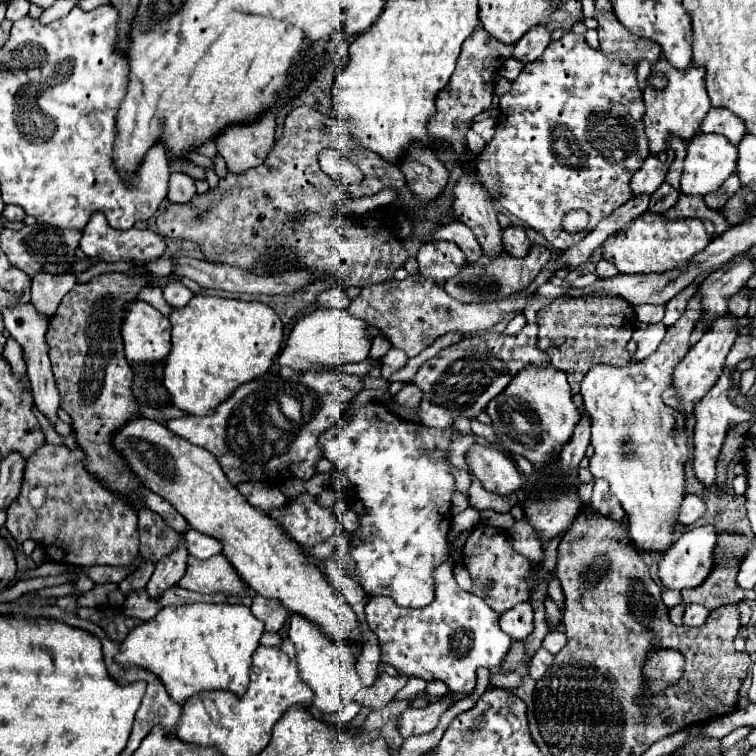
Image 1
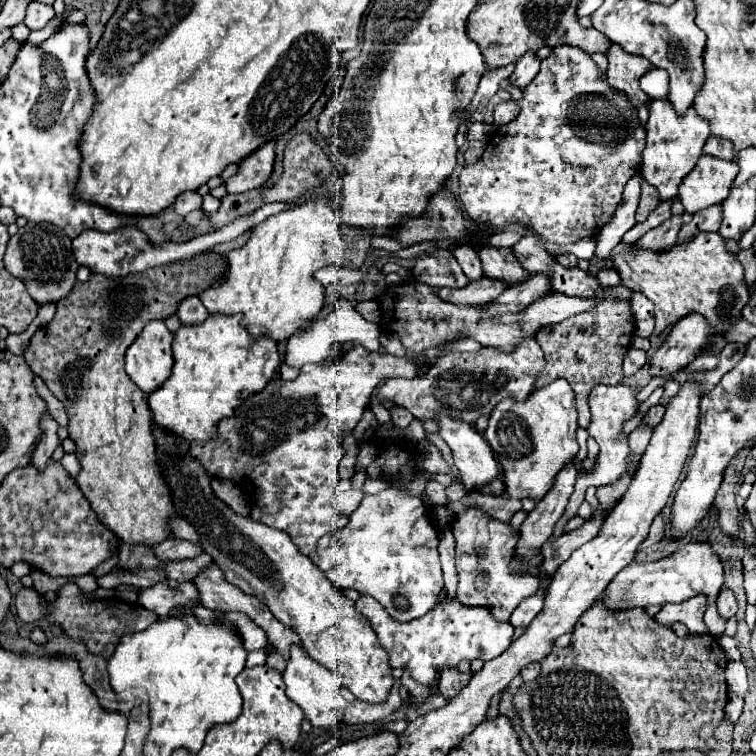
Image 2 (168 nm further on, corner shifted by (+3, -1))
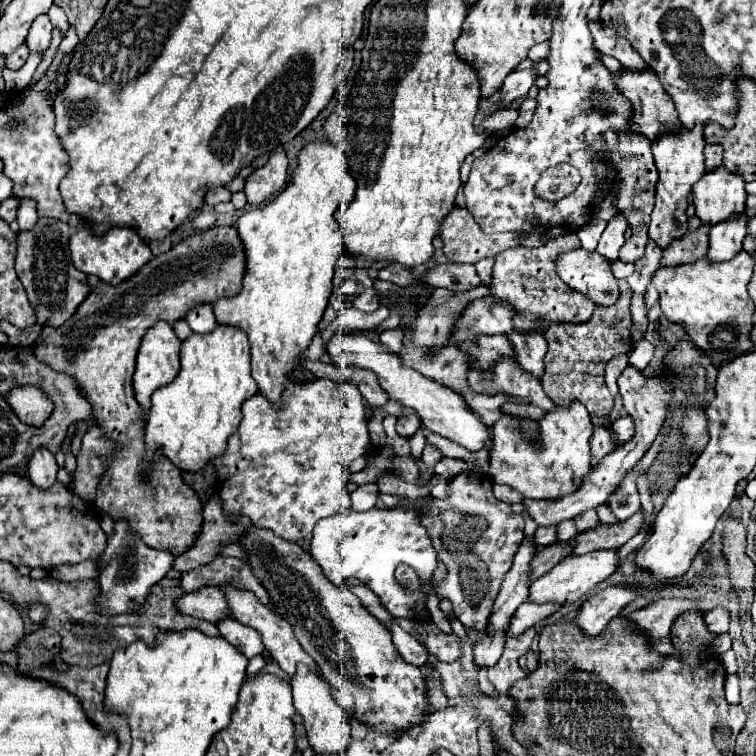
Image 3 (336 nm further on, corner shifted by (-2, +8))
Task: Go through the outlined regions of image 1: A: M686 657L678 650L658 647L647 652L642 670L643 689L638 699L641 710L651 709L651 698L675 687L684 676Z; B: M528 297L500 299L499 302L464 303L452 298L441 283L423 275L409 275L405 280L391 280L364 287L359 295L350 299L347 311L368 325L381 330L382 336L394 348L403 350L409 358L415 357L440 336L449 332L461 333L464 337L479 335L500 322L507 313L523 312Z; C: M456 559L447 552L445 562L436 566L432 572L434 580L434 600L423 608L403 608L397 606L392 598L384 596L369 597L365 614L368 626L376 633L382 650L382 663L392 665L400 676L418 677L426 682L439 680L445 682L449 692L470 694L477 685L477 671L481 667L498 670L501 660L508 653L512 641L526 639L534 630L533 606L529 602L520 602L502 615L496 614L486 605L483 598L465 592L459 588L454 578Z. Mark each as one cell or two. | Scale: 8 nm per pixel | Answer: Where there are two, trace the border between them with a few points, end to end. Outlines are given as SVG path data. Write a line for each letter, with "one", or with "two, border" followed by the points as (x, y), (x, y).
A: one
B: one
C: two, border (500, 615), (498, 618), (499, 626), (513, 640)

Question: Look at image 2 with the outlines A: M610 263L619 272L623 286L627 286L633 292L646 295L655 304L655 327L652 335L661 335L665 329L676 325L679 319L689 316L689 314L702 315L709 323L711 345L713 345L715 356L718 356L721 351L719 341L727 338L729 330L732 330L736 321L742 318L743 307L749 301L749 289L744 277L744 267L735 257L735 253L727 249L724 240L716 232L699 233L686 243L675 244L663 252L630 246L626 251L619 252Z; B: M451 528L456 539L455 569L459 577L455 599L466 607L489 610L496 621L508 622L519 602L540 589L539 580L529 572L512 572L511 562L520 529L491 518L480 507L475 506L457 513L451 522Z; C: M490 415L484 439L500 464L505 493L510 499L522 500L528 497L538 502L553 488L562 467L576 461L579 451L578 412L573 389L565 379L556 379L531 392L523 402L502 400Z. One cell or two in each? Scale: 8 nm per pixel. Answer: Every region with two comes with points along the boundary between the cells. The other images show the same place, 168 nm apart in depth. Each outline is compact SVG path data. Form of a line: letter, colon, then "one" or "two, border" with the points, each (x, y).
A: one
B: one
C: one

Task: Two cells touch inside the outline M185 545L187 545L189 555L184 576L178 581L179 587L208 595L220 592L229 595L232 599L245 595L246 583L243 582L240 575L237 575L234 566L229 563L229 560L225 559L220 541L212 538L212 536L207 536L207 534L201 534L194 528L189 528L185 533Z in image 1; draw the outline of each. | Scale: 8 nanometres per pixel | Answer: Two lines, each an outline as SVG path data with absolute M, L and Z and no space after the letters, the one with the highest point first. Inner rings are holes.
M194 528L186 530L185 545L187 545L189 555L198 559L207 559L220 555L223 549L220 541L217 541L216 538L201 534Z
M223 554L207 559L188 555L186 571L178 586L200 594L220 592L232 599L246 593L246 583Z

